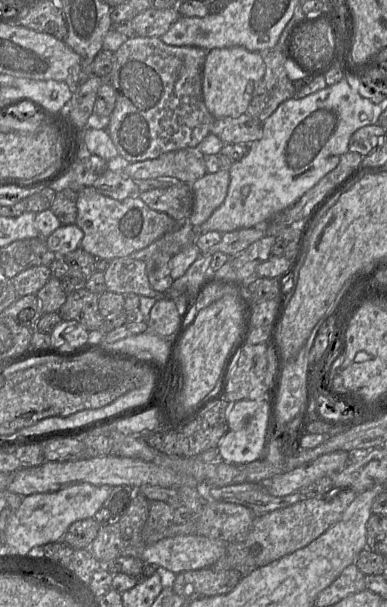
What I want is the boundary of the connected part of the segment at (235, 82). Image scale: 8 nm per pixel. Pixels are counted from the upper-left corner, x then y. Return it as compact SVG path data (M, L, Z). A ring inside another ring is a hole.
M241 46L208 51L202 71L202 98L206 108L215 119L239 117L246 113L264 74L263 53L249 51Z

